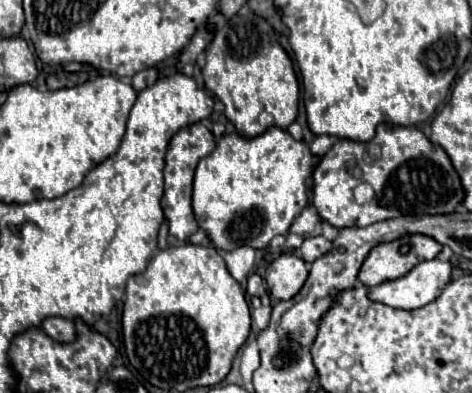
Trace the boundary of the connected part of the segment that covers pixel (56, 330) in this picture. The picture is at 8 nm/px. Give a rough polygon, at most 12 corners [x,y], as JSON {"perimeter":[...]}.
{"perimeter":[[50,317],[42,329],[56,343],[72,343],[76,325]]}

